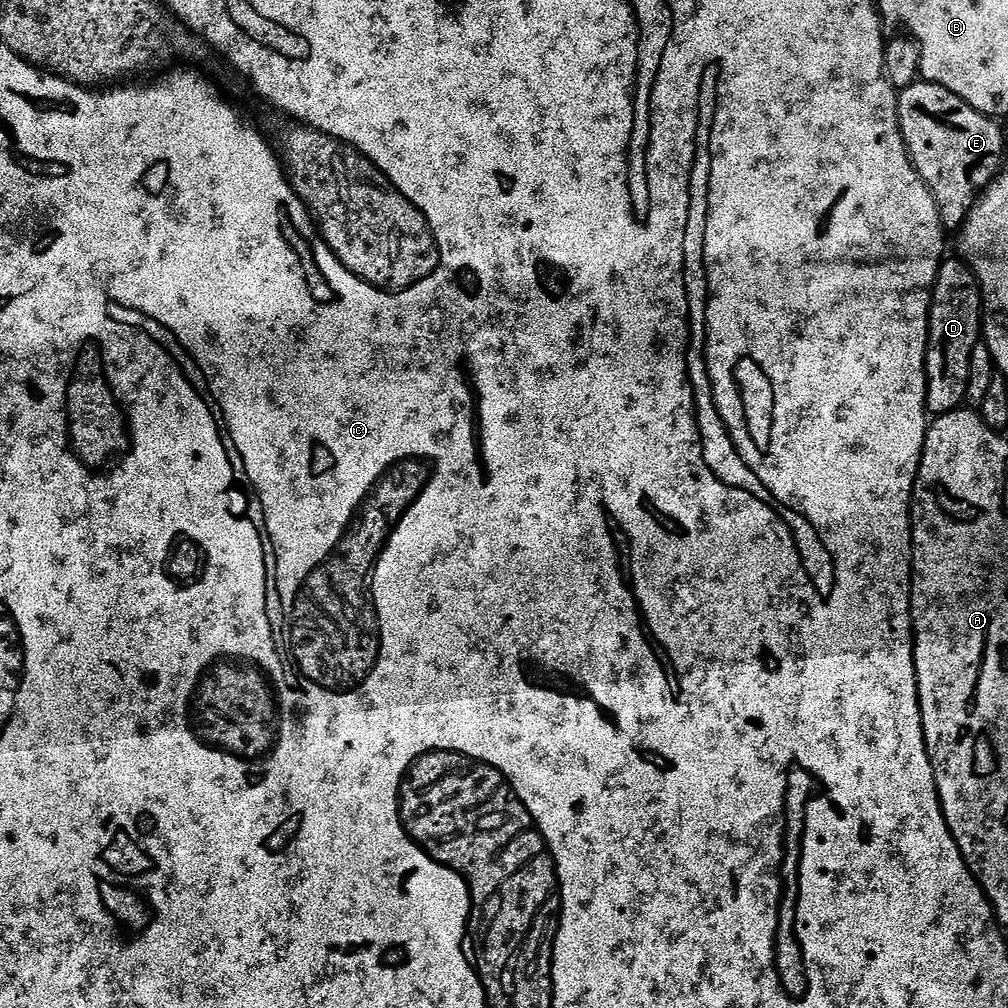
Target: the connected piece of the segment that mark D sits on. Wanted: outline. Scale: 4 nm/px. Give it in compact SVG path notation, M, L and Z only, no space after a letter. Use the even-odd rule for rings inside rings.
M955 258L945 259L941 263L938 274L936 275L936 284L932 287L932 309L928 312L928 357L926 358L926 366L928 367L928 412L933 417L945 416L948 412L955 412L961 407L968 398L968 379L970 378L970 358L974 346L981 343L982 340L982 297L980 295L980 284L976 280L975 274L972 272L972 267L965 264L963 259Z

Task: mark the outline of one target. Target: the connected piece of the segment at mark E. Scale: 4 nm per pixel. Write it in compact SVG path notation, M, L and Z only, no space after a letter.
M915 82L909 88L902 89L896 97L898 102L898 122L902 130L902 138L908 147L908 156L918 174L926 182L926 186L934 194L936 209L940 211L940 220L945 229L959 230L963 228L968 212L991 186L992 180L1005 167L1004 132L1000 129L999 119L974 110L958 94L946 90L946 86L938 86L927 82Z

